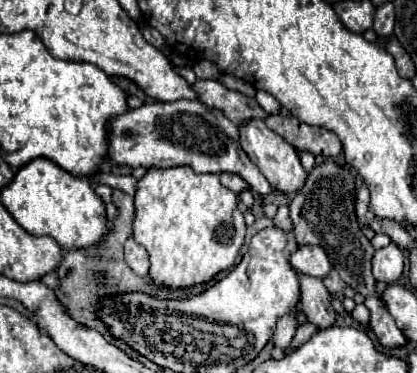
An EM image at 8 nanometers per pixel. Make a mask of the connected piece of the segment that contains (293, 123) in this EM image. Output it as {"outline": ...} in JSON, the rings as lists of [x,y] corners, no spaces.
{"outline":[[[281,114],[267,116],[265,124],[269,130],[277,132],[287,144],[291,144],[299,152],[309,152],[313,156],[323,158],[335,158],[341,154],[339,138],[325,128],[309,126],[293,116],[281,116]]]}

